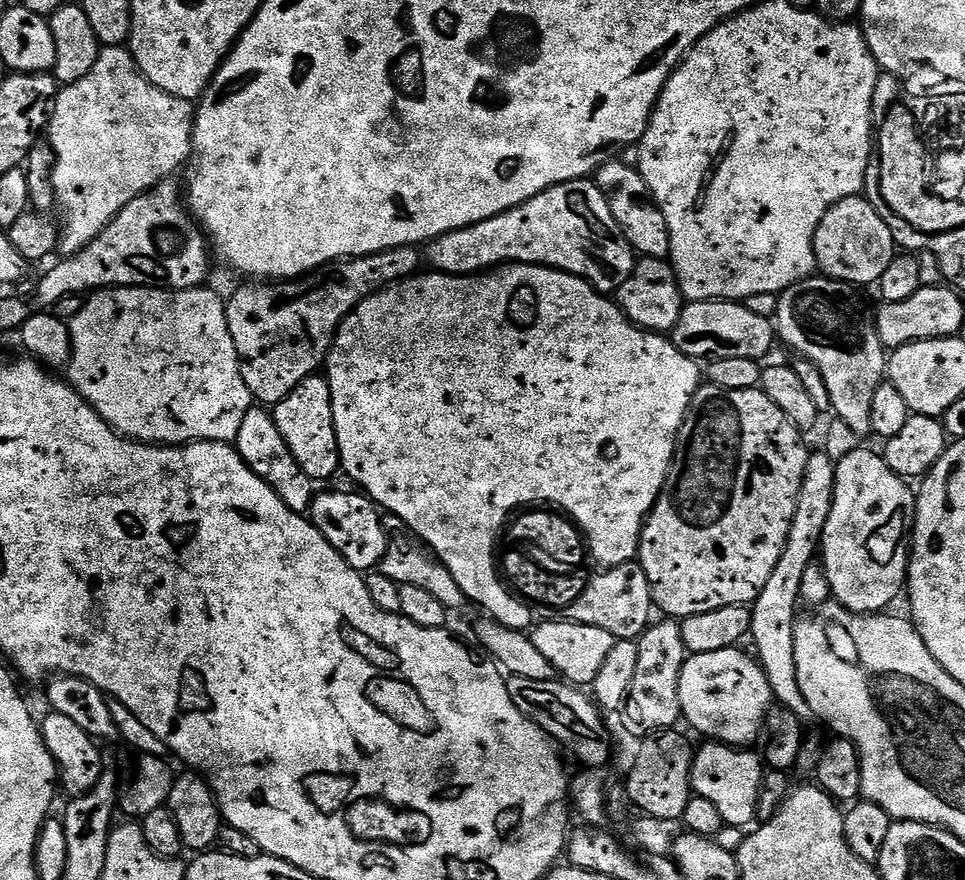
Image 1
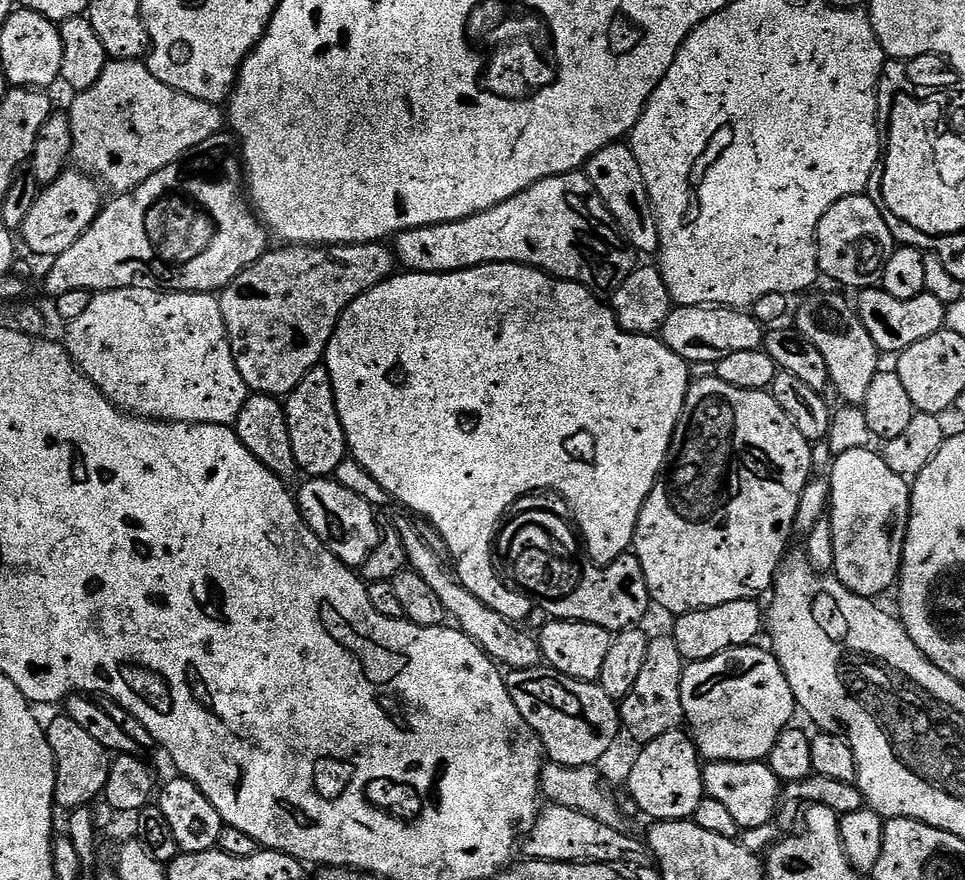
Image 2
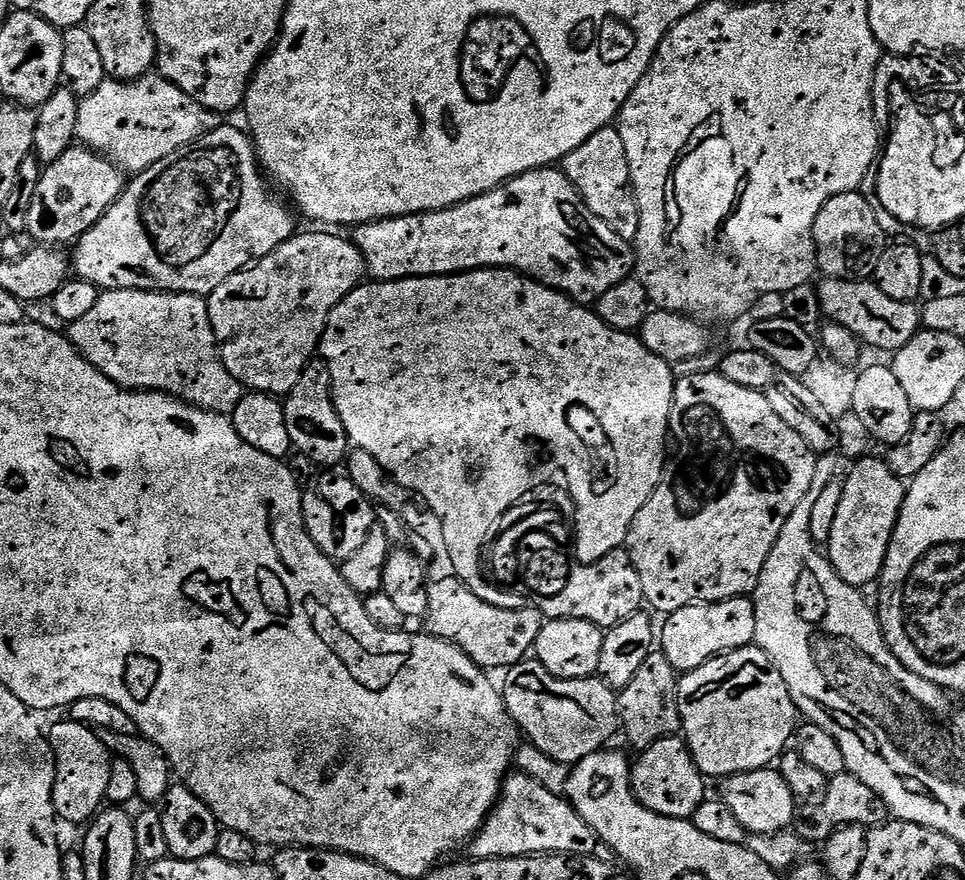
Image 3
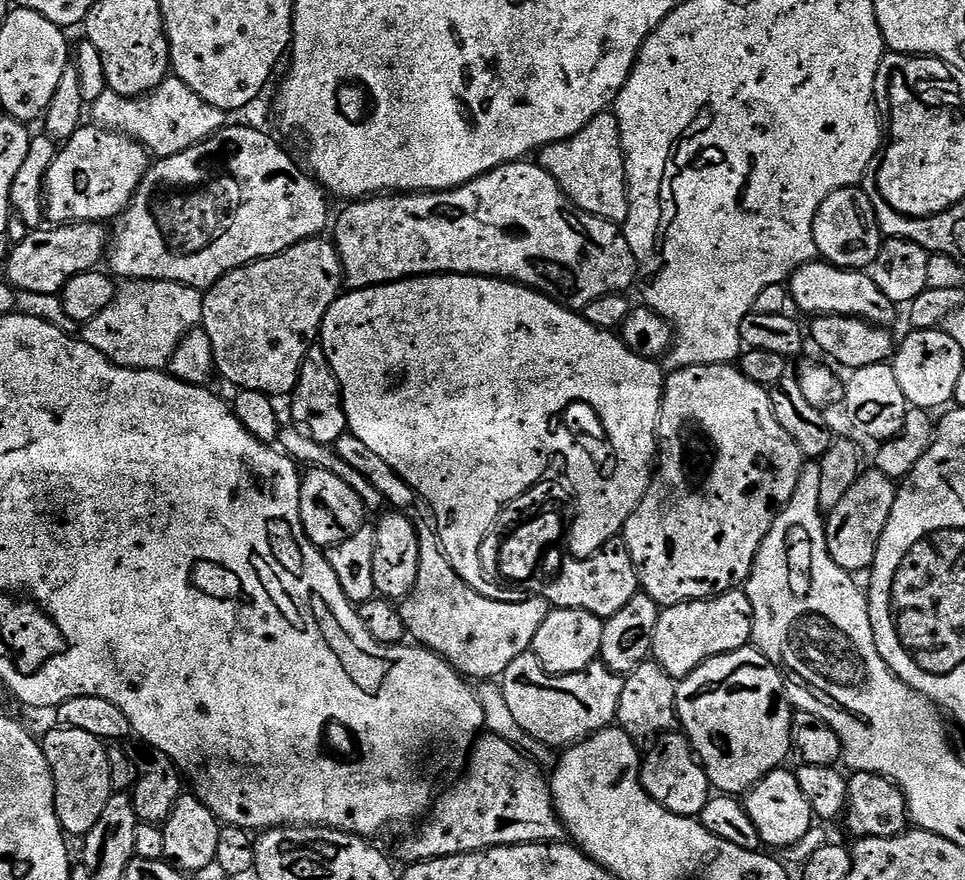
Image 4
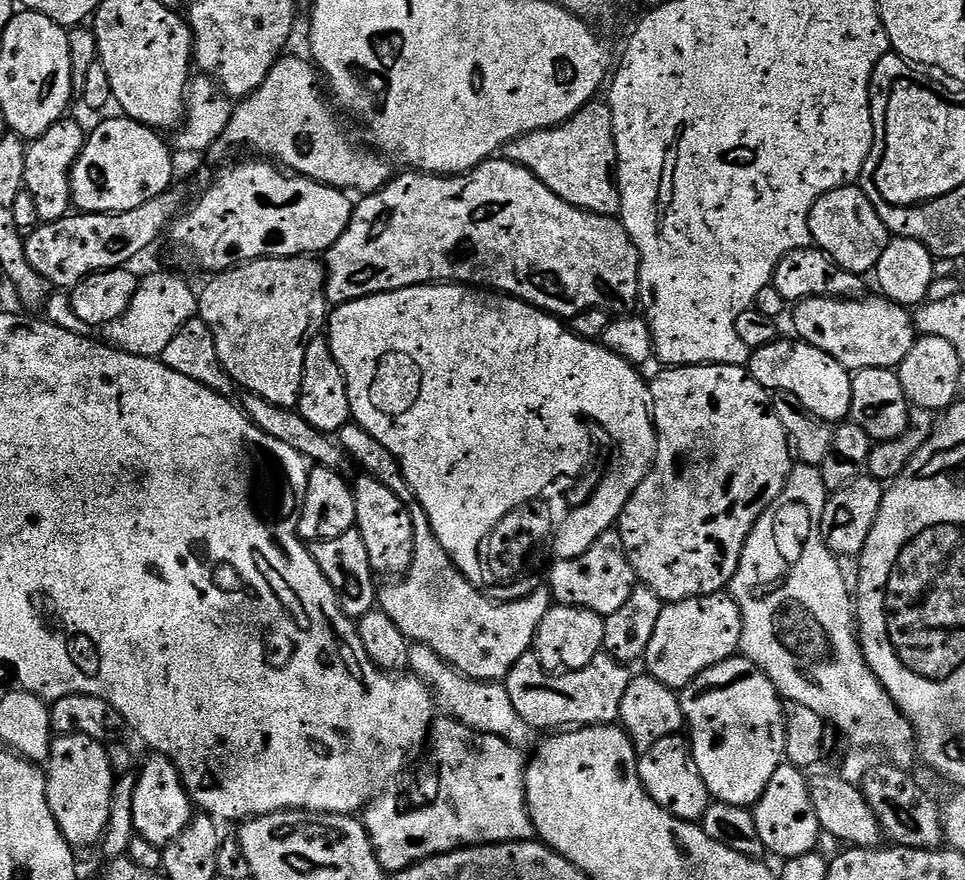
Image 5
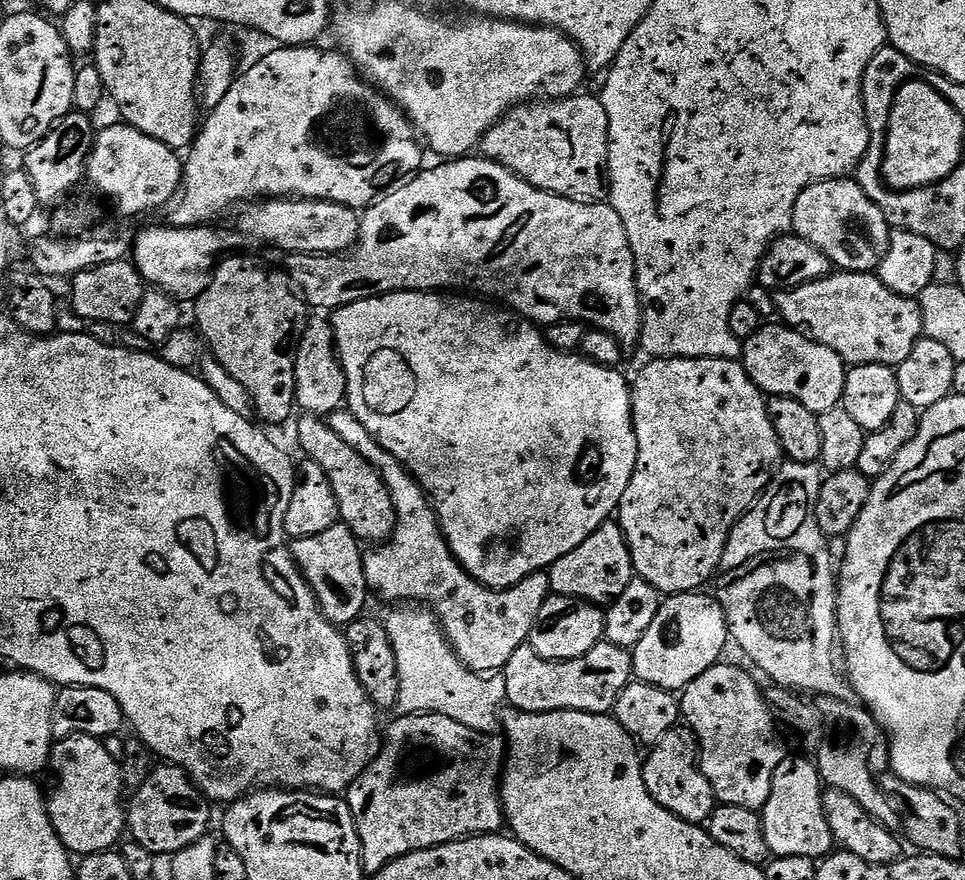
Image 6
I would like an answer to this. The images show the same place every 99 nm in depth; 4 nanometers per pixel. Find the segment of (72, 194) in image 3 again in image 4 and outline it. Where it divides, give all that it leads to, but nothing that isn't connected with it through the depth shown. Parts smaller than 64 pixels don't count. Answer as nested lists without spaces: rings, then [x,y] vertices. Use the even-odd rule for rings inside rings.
[[[82,126],[71,138],[63,141],[54,162],[48,171],[46,181],[46,216],[53,225],[95,224],[109,222],[121,215],[132,202],[132,195],[138,190],[142,178],[148,173],[150,156],[141,144],[130,136],[114,132],[110,128]]]

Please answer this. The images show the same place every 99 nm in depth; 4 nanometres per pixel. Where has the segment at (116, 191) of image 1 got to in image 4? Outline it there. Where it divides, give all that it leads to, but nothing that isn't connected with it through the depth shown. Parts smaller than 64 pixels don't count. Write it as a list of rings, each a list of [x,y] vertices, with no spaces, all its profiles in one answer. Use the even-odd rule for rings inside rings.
[[[174,74],[156,87],[147,96],[129,98],[106,91],[90,106],[90,116],[102,128],[110,128],[125,136],[132,137],[141,144],[153,157],[173,156],[182,150],[202,144],[225,127],[226,114],[210,102],[202,102],[186,82]]]

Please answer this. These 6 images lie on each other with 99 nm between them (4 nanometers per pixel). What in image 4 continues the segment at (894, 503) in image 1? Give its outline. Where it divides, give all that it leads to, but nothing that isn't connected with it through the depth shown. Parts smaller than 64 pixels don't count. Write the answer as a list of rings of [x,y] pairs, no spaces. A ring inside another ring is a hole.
[[[875,470],[861,471],[859,478],[846,490],[842,502],[827,513],[826,542],[828,553],[842,570],[853,574],[867,573],[871,569],[874,558],[878,554],[878,542],[882,538],[882,530],[886,530],[886,522],[890,518],[890,510],[894,510],[894,498],[897,485],[886,474]]]

